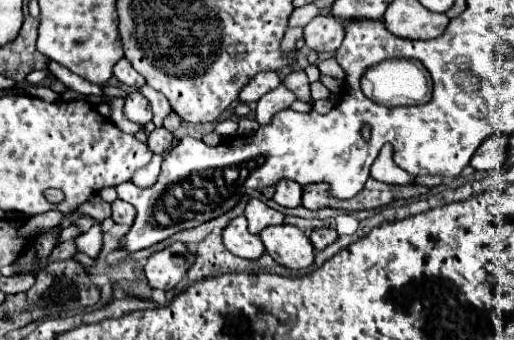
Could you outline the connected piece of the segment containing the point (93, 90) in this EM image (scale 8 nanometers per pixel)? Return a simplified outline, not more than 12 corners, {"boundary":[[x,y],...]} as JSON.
{"boundary":[[49,63],[53,75],[83,95],[103,95],[99,85],[87,83],[69,69]]}

